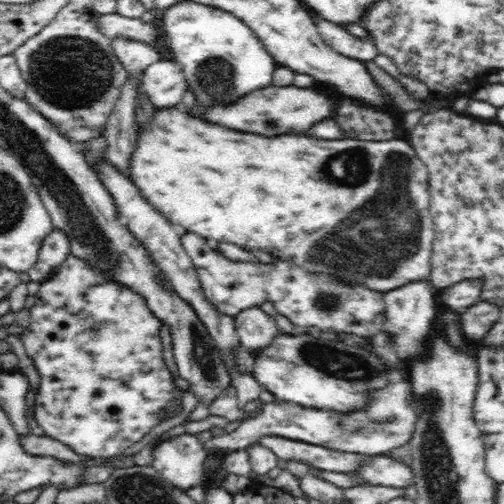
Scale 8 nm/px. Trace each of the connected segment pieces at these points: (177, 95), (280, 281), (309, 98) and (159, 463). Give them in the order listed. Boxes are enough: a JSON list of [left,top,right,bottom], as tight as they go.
[[143,60,189,109],[180,232,385,338],[192,86,334,136],[151,433,208,491]]

